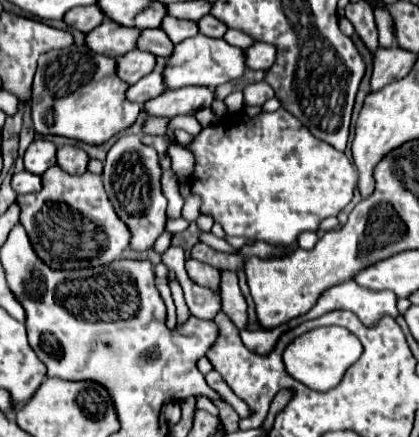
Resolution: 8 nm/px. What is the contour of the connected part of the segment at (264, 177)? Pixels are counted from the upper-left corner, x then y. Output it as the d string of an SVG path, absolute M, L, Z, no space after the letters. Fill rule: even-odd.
M283 107L273 113L261 111L255 117L241 111L229 113L215 125L201 129L185 149L195 157L191 193L201 199L201 213L219 221L227 235L265 241L269 245L287 247L297 241L299 233L317 231L323 219L337 215L353 199L353 189L357 185L357 169L345 153L313 137L309 129Z

